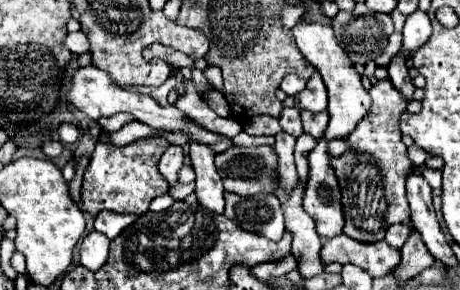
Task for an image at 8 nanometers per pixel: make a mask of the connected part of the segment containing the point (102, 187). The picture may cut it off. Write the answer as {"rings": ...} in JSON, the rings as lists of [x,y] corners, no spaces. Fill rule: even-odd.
{"rings":[[[164,136],[146,137],[126,147],[112,147],[106,141],[96,143],[92,161],[82,181],[82,203],[86,211],[96,217],[100,211],[144,215],[154,197],[168,193],[170,185],[158,171],[158,161],[170,143]]]}

